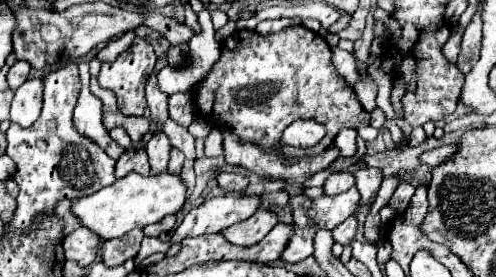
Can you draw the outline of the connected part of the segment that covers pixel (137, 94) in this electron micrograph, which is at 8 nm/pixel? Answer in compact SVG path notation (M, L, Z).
M135 39L131 43L131 47L127 51L123 51L113 63L103 63L101 71L97 75L99 85L103 89L111 89L117 95L117 103L119 103L119 111L123 115L143 115L147 103L145 103L145 83L149 73L155 67L155 53L151 43L147 43L145 39Z

